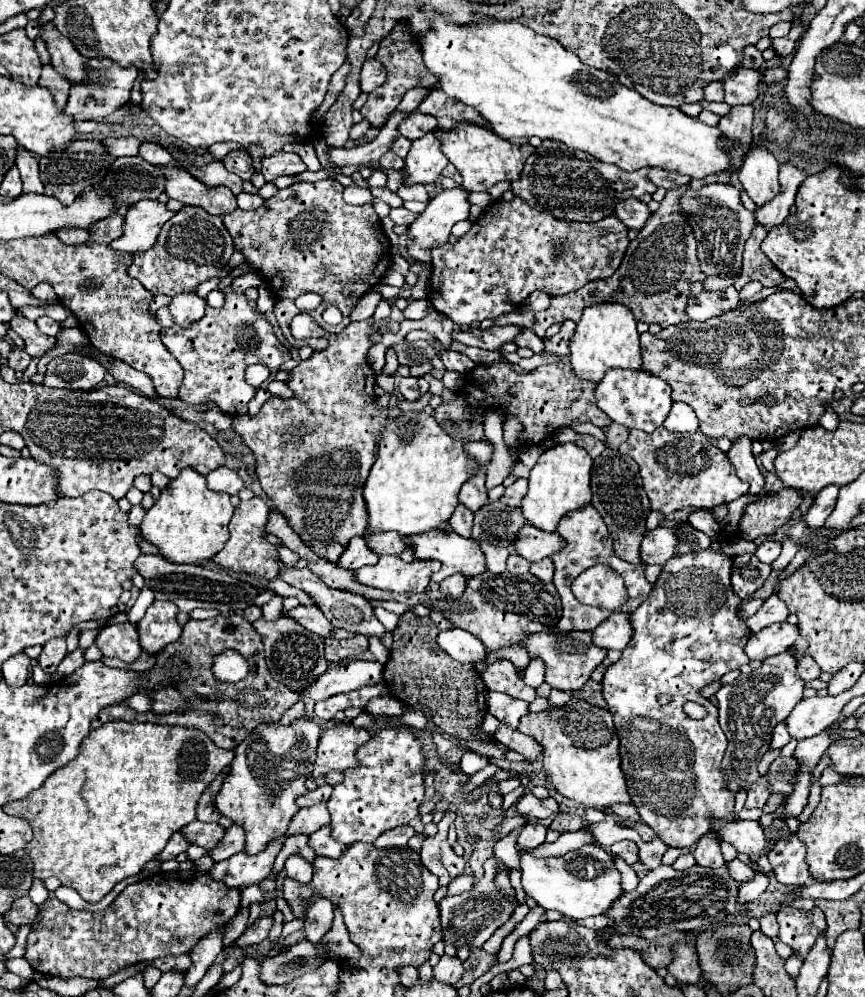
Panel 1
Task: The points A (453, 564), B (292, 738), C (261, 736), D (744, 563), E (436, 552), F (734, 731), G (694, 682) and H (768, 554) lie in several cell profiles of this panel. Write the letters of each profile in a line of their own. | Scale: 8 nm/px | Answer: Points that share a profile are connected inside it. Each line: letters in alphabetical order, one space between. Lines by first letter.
A E
B C
D
F
G
H

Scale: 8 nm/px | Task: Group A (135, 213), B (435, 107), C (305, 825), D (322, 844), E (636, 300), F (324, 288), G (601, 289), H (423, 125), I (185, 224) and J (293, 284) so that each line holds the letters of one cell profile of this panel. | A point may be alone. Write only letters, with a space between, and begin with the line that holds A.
A
B
C
D
E G
F J
H
I

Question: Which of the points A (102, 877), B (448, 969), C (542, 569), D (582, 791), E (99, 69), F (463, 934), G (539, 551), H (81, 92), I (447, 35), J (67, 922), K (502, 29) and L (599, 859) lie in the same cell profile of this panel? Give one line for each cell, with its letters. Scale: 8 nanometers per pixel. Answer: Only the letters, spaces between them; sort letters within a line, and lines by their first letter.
A
B
C
D
E H
F
G
I K
J
L

